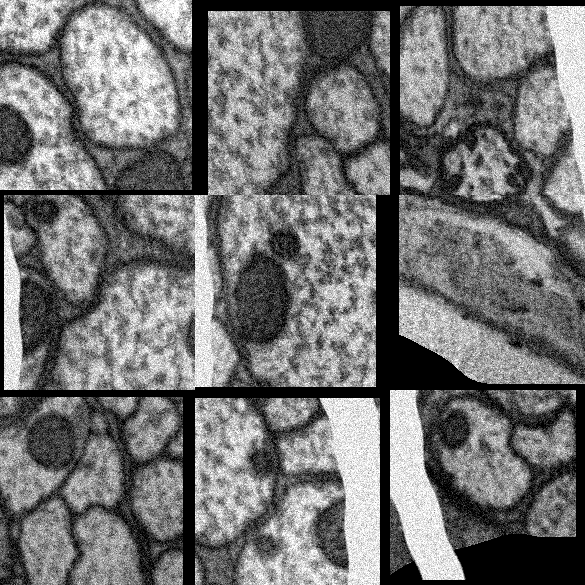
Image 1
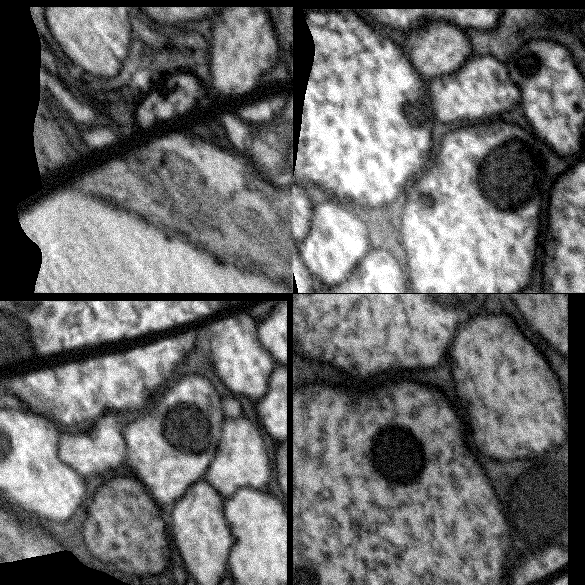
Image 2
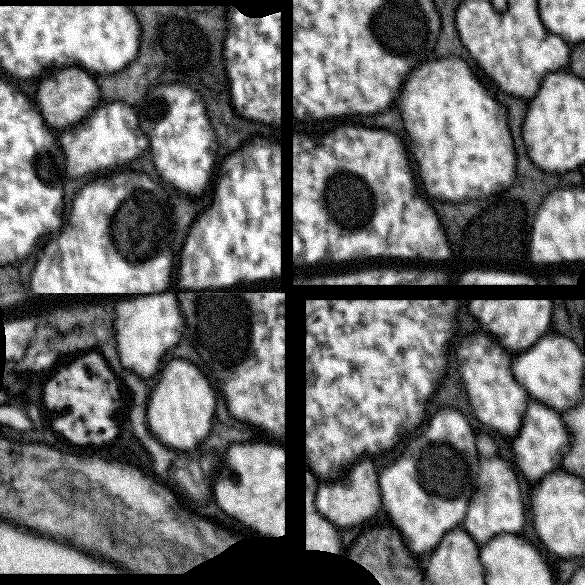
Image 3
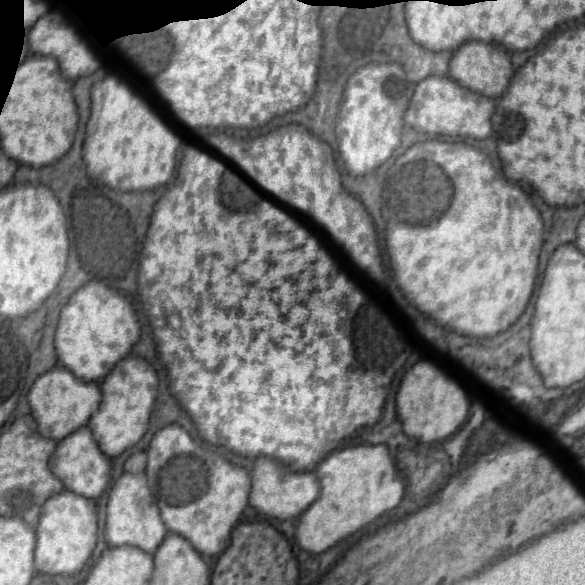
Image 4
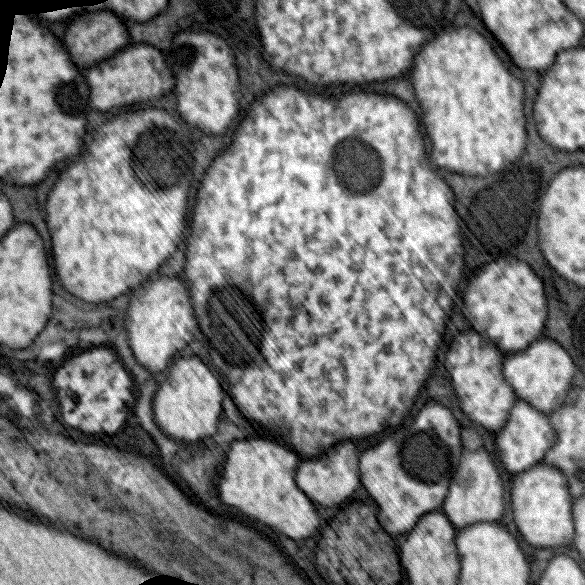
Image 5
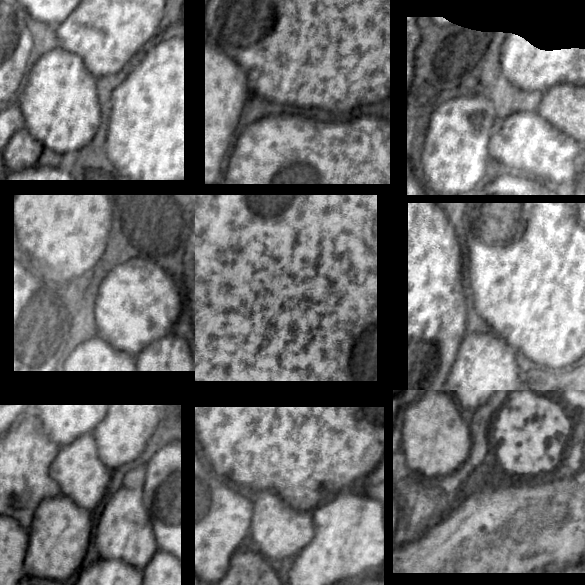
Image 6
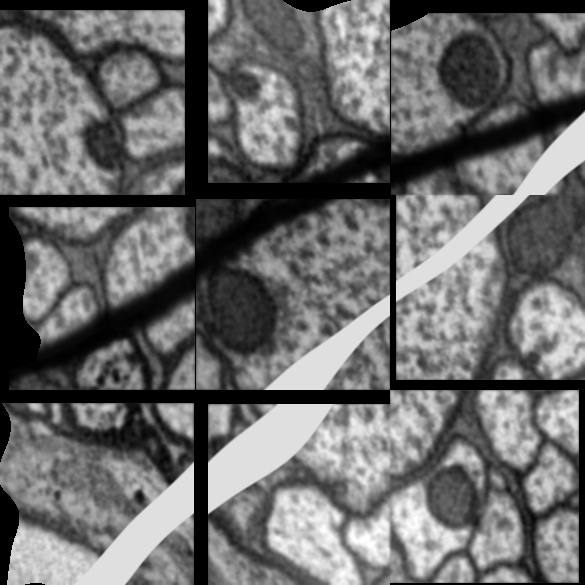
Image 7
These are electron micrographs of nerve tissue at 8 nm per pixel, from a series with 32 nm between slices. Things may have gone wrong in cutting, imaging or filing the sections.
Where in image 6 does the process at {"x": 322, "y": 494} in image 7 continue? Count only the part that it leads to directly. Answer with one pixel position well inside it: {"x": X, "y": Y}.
{"x": 349, "y": 537}

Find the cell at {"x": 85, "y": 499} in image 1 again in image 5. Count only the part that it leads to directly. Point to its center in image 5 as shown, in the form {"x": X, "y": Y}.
{"x": 476, "y": 494}

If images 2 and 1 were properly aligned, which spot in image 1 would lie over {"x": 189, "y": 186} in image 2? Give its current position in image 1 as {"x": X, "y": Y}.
{"x": 497, "y": 268}

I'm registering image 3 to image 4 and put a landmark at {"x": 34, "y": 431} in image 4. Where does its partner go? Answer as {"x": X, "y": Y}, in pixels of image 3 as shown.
{"x": 582, "y": 397}

